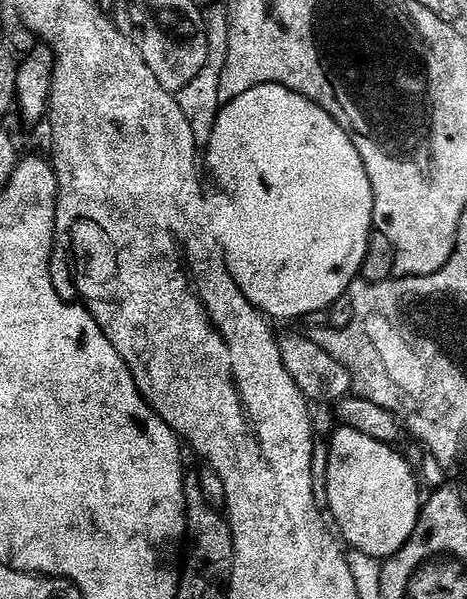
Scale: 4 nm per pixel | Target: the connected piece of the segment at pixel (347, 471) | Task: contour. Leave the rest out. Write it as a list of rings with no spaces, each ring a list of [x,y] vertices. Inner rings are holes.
[[[342,426],[328,441],[328,512],[338,523],[337,531],[353,551],[363,552],[378,561],[394,556],[406,545],[418,521],[420,496],[418,500],[418,480],[410,469],[410,464],[397,451],[397,447],[380,442],[360,430]]]

